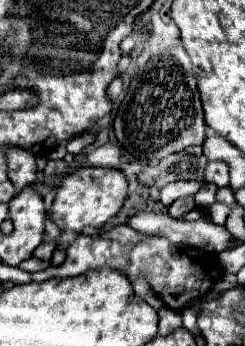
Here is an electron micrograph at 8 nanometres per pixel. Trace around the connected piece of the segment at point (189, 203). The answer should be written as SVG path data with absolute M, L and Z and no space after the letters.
M178 199L178 201L174 201L170 207L168 207L168 215L172 217L172 219L180 219L180 217L184 217L188 211L192 211L194 209L194 201L192 199Z

